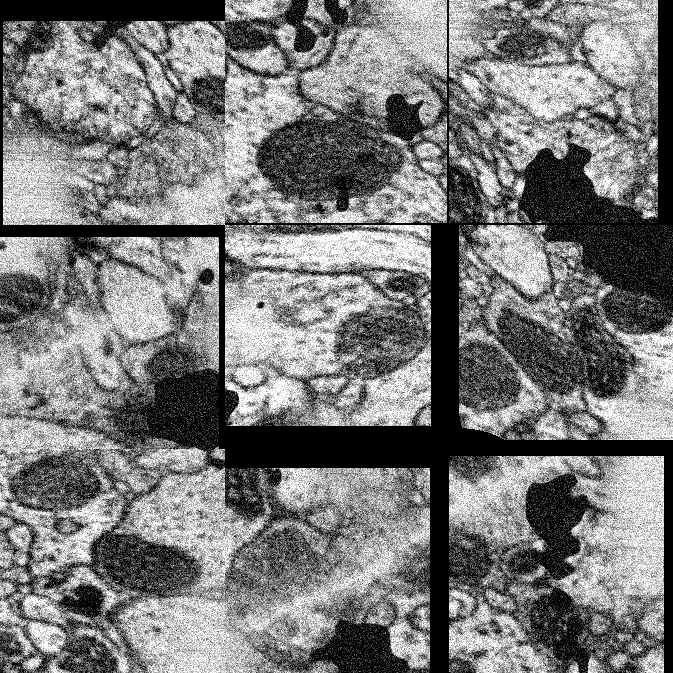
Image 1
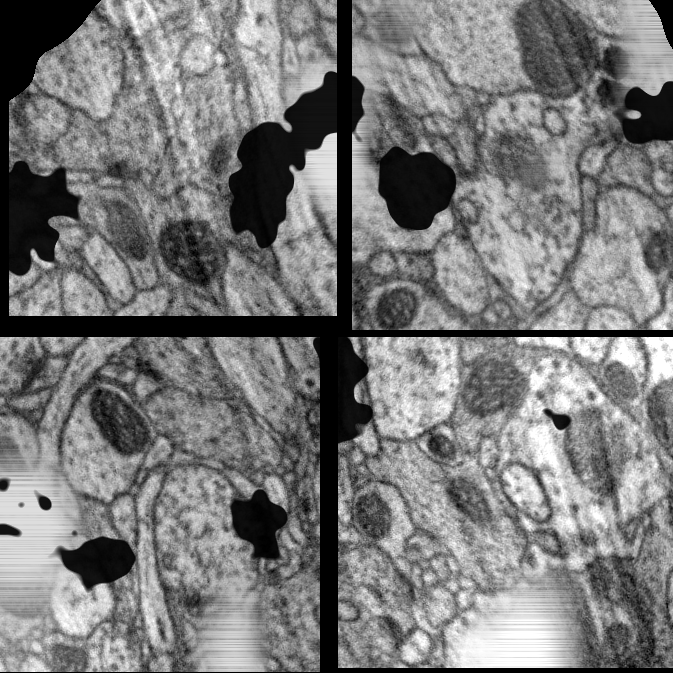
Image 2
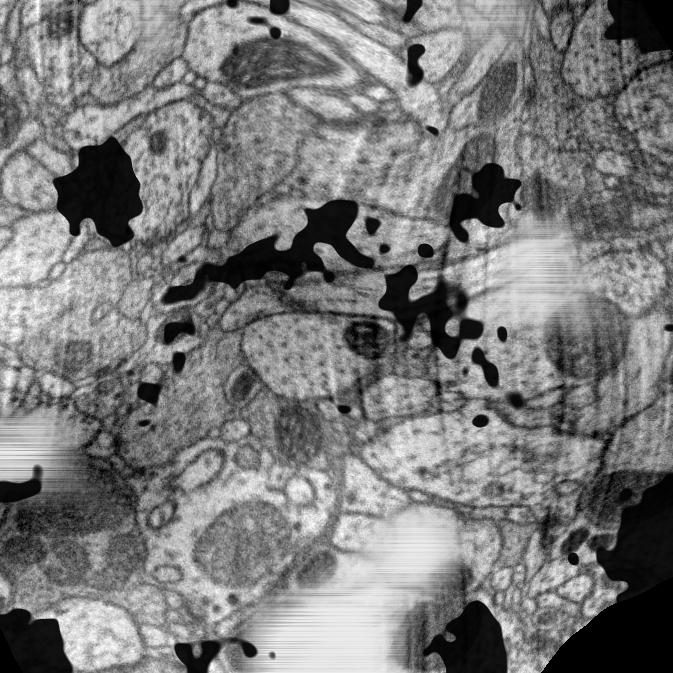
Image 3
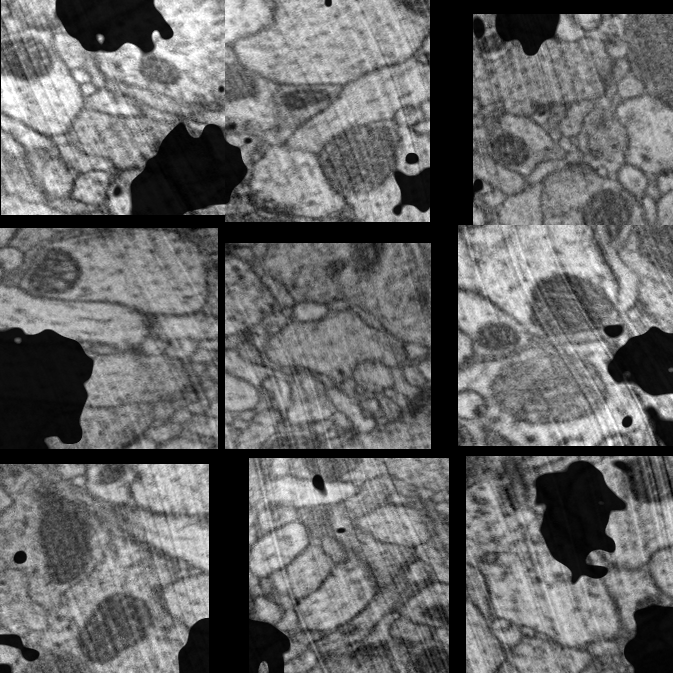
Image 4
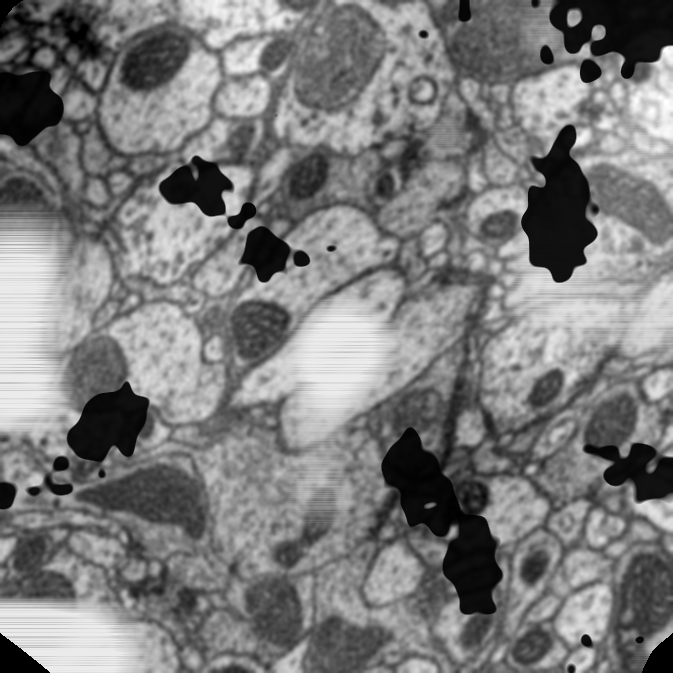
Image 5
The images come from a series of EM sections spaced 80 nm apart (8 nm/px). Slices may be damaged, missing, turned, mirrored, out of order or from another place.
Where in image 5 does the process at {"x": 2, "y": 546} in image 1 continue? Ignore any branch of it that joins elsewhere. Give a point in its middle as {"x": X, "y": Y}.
{"x": 95, "y": 158}

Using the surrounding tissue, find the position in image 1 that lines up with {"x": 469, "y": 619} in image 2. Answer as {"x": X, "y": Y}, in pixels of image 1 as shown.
{"x": 324, "y": 499}

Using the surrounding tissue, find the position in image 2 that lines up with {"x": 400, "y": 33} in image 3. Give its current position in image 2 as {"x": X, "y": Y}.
{"x": 44, "y": 367}

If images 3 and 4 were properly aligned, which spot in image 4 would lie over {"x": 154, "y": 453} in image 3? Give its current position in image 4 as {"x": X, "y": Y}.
{"x": 588, "y": 50}

